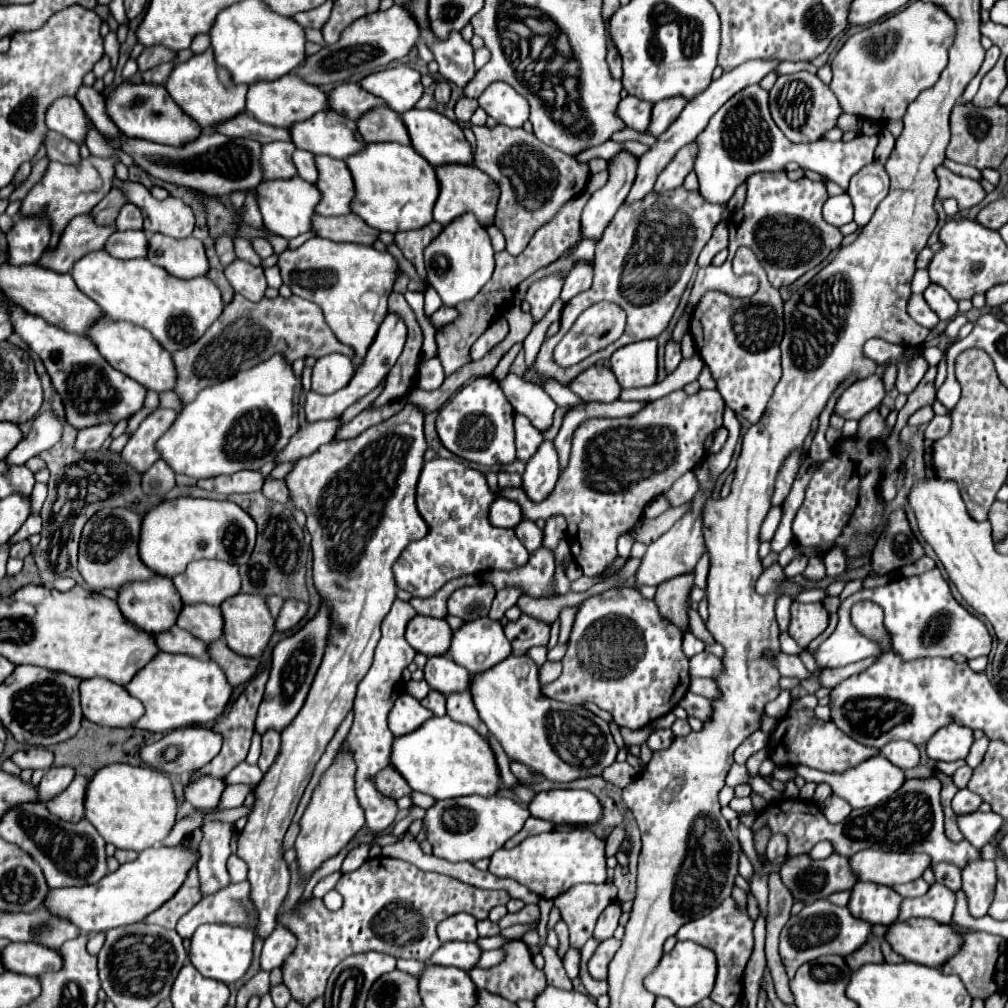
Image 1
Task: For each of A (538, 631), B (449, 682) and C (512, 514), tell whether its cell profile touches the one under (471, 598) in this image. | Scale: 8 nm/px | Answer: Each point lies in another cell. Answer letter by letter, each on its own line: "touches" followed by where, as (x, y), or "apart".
A: apart
B: apart
C: apart

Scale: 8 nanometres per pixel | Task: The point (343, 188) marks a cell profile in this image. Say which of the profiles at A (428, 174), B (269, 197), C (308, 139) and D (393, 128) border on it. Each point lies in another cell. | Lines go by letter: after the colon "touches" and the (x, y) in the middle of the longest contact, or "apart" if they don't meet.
A: touches (353, 184)
B: touches (319, 199)
C: touches (331, 157)
D: apart

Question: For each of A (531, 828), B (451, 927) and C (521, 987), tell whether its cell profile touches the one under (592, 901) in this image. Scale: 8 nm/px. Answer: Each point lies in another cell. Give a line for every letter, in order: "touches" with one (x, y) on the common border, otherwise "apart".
A: apart
B: apart
C: apart

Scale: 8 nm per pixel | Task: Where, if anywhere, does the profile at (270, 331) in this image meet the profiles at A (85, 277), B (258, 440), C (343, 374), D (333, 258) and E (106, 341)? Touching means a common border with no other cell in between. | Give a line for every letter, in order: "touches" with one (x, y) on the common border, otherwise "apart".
A: touches (203, 333)
B: touches (239, 372)
C: touches (335, 352)
D: touches (326, 322)
E: touches (175, 371)

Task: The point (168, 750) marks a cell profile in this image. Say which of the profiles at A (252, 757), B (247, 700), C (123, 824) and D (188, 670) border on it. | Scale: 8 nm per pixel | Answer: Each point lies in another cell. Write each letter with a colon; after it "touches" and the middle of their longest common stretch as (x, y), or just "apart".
A: apart
B: touches (220, 748)
C: touches (155, 768)
D: touches (185, 726)

